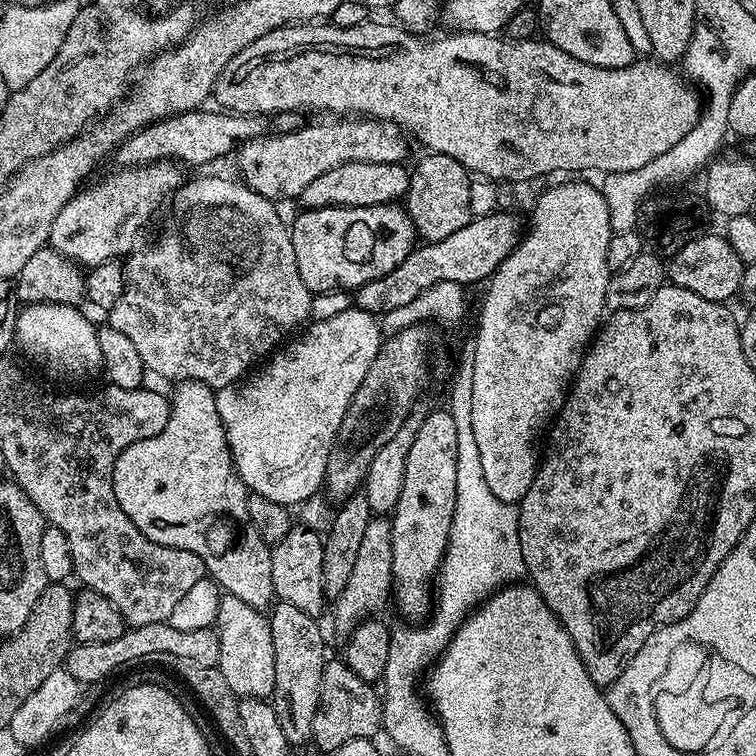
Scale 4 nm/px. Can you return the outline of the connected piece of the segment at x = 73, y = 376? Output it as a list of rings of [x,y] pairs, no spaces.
[[[29,304],[21,307],[16,317],[15,347],[33,356],[50,375],[60,380],[84,380],[95,372],[99,373],[102,369],[102,349],[98,347],[98,328],[82,312],[79,307],[62,304]]]

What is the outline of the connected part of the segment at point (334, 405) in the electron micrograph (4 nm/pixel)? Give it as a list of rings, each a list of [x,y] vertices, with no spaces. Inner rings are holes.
[[[355,306],[347,308],[342,314],[334,314],[334,318],[309,323],[256,370],[261,372],[253,371],[252,380],[245,379],[215,389],[218,418],[222,418],[222,426],[226,430],[232,461],[249,493],[262,494],[262,498],[270,498],[270,502],[300,506],[321,491],[326,462],[332,445],[336,443],[342,418],[380,349],[380,323],[372,313],[363,312]]]

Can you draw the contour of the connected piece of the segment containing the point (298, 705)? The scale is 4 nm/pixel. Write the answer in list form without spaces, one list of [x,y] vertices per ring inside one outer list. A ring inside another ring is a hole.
[[[279,602],[273,603],[268,616],[270,634],[274,638],[274,690],[270,702],[278,714],[278,723],[286,733],[289,745],[292,746],[307,745],[311,741],[314,714],[318,714],[318,698],[326,663],[324,636],[320,633],[320,622],[317,617],[306,614],[306,610],[298,610],[298,606]]]

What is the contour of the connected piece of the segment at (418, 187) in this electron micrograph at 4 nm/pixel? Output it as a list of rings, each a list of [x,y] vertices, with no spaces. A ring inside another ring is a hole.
[[[428,152],[416,165],[411,165],[406,211],[421,241],[436,244],[442,238],[462,230],[462,226],[474,219],[470,210],[471,181],[472,176],[468,169],[462,166],[462,162],[446,154]]]

